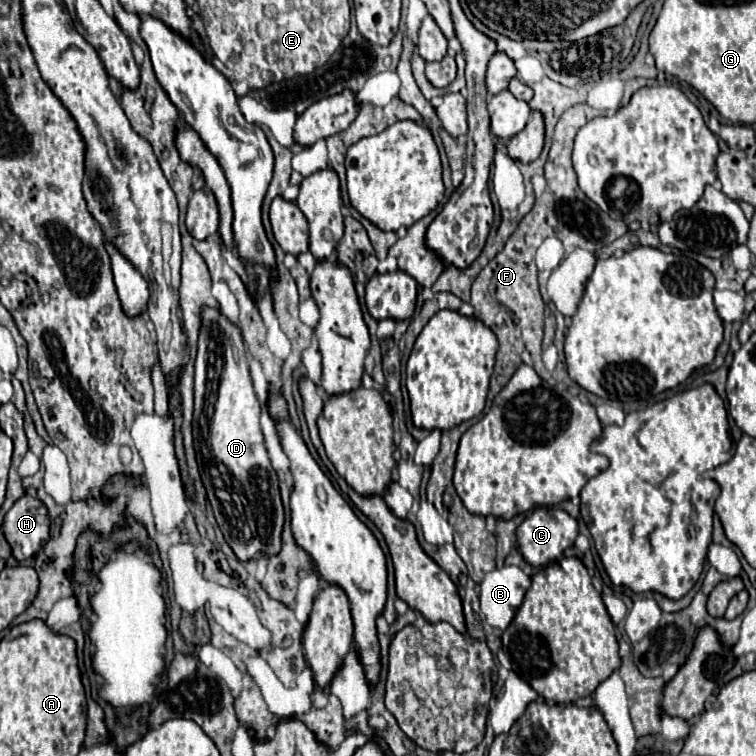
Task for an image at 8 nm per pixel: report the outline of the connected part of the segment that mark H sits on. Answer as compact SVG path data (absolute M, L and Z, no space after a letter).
M20 497L4 517L4 537L18 563L34 557L48 541L48 509L40 499Z

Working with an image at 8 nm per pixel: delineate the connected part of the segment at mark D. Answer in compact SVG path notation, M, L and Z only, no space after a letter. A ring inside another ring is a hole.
M204 307L200 319L192 435L208 501L226 543L240 561L248 561L262 551L276 555L280 551L284 509L278 477L270 465L258 423L260 405L250 381L242 331L214 307Z

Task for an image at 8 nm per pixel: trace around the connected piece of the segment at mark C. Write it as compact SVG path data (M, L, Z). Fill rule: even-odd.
M536 507L516 529L518 549L532 567L544 567L552 561L558 561L564 549L568 549L574 543L576 535L578 535L576 519L558 507Z

